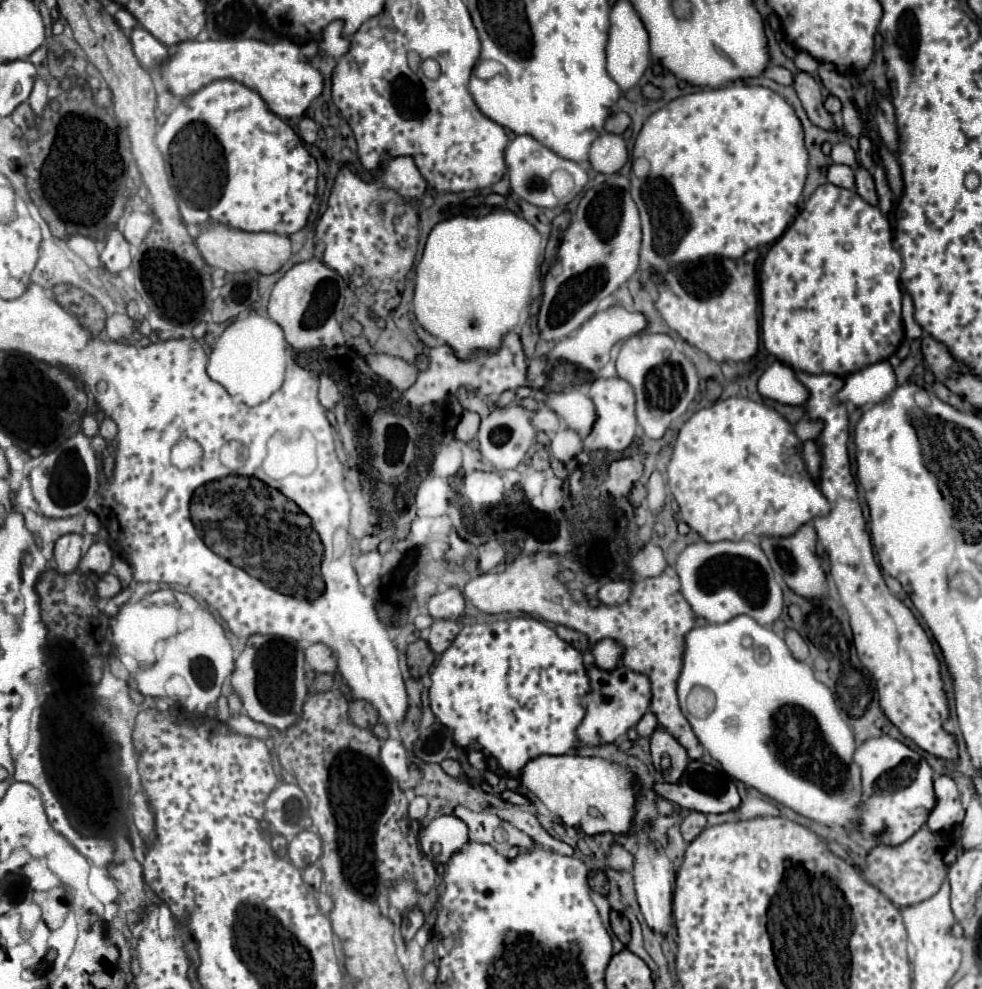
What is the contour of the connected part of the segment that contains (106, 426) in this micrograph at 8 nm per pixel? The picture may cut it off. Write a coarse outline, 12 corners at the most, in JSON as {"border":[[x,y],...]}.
{"border":[[105,418],[99,426],[99,436],[113,440],[117,436],[117,424]]}

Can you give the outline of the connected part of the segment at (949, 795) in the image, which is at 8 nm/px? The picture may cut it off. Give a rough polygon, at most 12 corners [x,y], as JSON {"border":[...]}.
{"border":[[949,776],[933,780],[937,804],[927,828],[947,832],[963,822],[965,810]]}

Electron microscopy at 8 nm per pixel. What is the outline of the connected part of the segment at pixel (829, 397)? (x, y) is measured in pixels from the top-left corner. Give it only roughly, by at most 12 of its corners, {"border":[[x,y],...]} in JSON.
{"border":[[797,372],[825,422],[815,518],[885,718],[959,762],[933,644],[889,592],[851,474],[845,382]]}

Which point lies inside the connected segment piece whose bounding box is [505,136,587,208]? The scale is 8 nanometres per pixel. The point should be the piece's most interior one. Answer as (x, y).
(529, 163)

